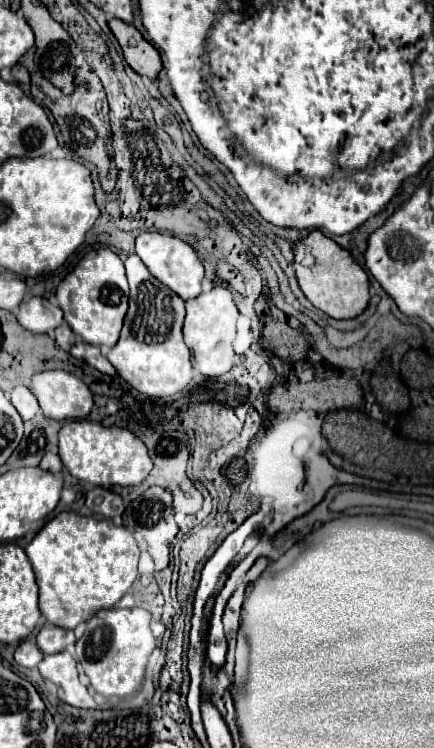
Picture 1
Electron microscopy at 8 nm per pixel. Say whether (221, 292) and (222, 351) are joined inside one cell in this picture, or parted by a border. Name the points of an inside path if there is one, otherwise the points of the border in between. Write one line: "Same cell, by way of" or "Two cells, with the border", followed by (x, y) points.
Same cell, by way of (223, 347)

